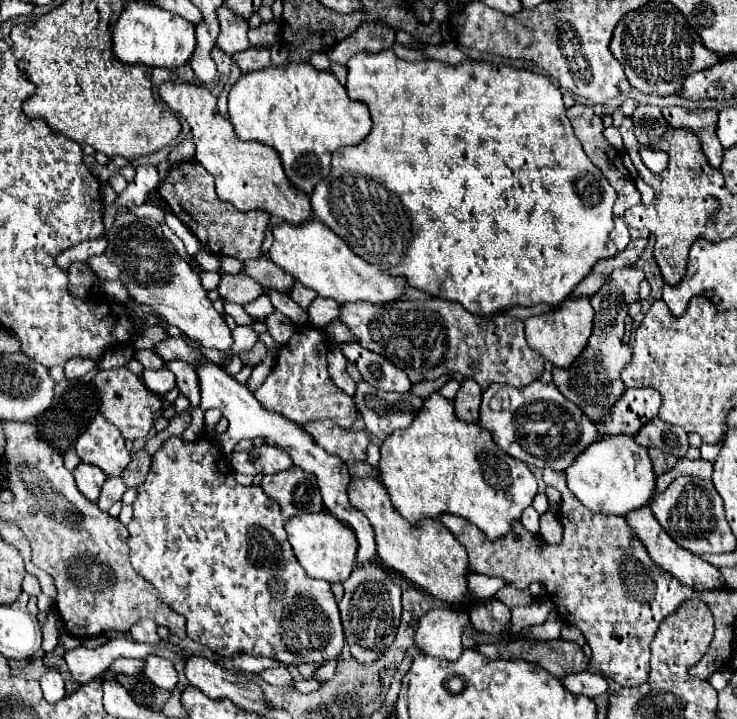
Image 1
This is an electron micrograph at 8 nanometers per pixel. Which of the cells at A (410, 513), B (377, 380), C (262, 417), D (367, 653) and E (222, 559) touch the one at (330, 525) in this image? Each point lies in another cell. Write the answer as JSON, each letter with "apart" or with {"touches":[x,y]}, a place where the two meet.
{"A":"apart","B":"apart","C":{"touches":[350,528]},"D":{"touches":[349,575]},"E":{"touches":[298,560]}}

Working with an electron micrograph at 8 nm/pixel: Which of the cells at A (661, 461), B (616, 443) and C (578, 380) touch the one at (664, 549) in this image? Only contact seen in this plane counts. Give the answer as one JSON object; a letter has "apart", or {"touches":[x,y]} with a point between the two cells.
{"A":"apart","B":{"touches":[636,508]},"C":"apart"}

